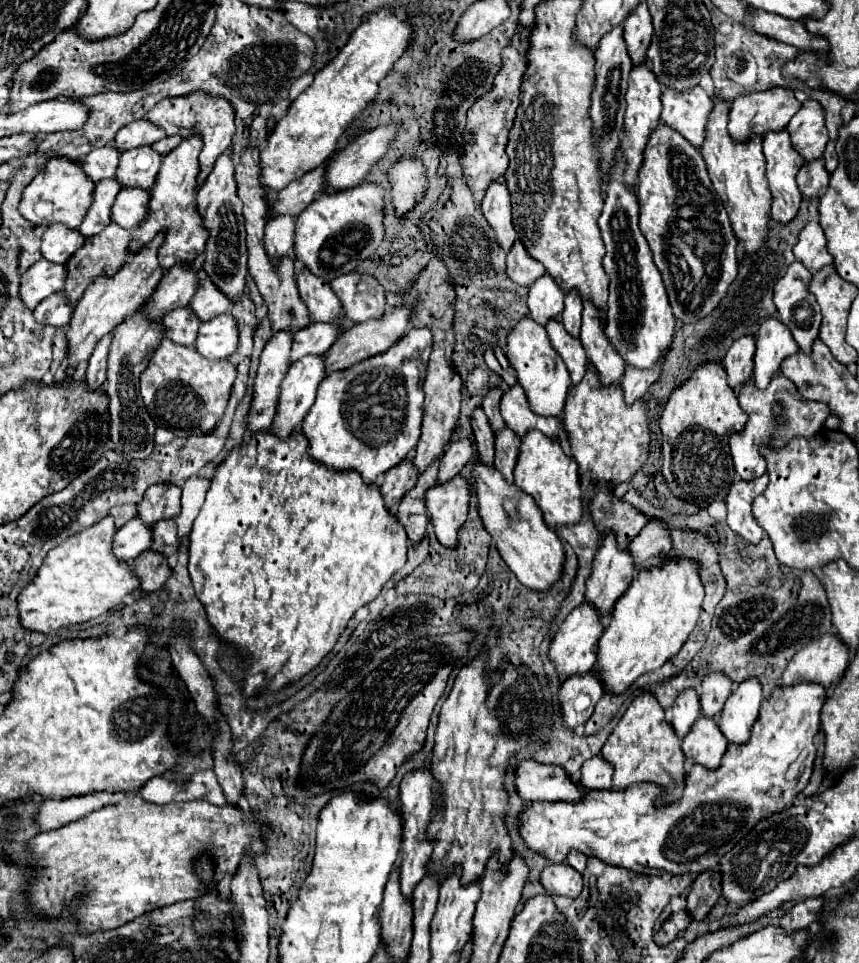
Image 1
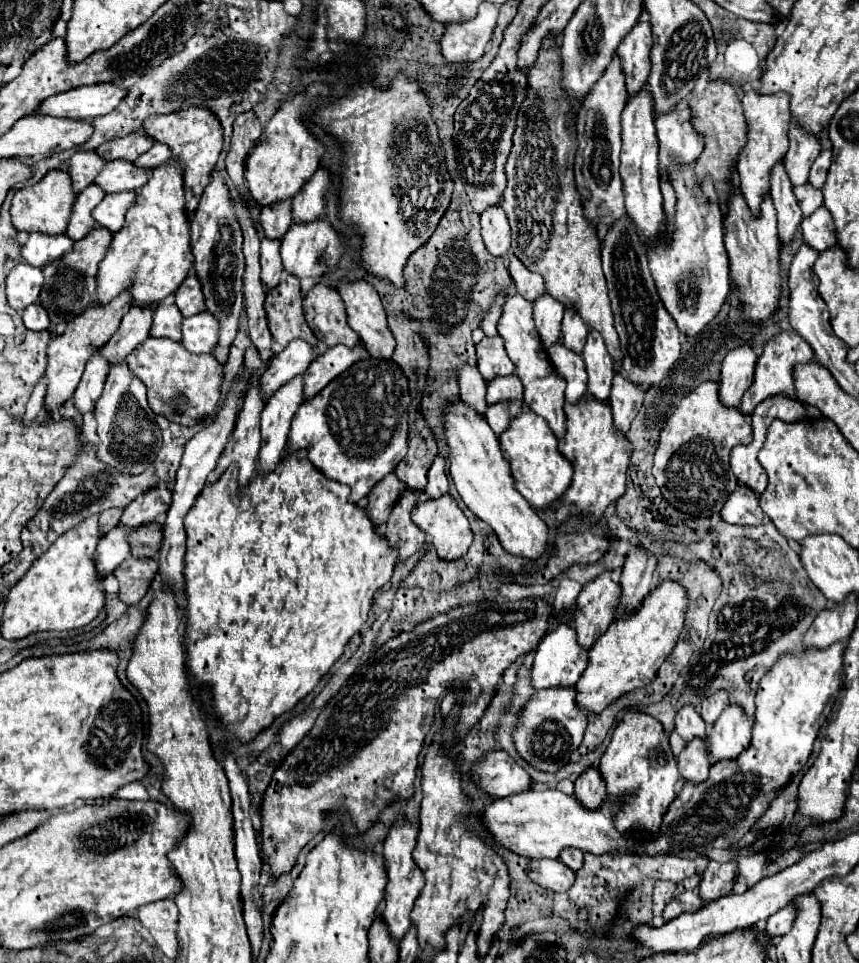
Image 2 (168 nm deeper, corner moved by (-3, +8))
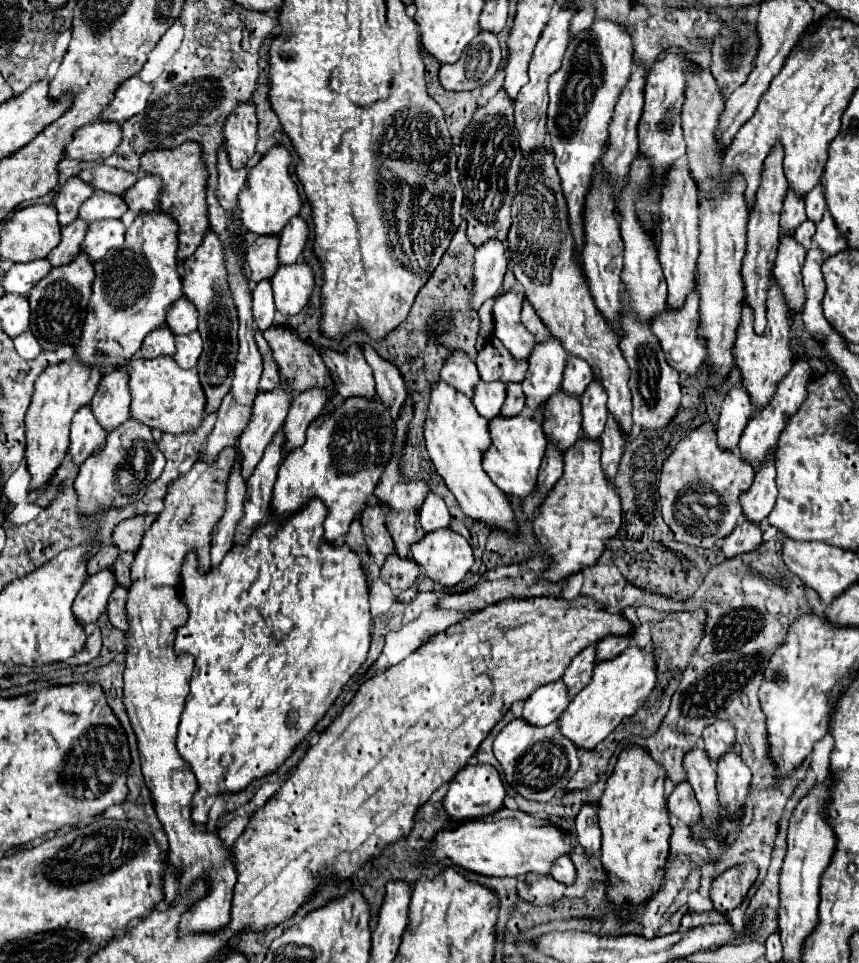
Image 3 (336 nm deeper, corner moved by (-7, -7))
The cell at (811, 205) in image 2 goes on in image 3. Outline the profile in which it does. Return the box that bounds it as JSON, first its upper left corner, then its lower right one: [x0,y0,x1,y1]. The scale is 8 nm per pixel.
[795,220,815,250]

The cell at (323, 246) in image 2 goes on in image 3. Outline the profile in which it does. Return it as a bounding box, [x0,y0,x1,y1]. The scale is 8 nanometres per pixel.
[271,262,315,316]

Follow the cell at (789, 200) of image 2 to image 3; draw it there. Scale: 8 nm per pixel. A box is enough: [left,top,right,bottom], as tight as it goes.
[773,234,807,312]

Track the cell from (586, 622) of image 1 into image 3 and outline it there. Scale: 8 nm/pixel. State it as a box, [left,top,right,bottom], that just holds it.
[523,680,571,726]

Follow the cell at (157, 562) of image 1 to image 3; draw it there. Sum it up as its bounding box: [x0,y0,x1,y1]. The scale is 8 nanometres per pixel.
[107,586,129,630]

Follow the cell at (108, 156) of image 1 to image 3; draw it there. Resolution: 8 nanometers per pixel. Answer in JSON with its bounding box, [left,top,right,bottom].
[55,176,93,226]

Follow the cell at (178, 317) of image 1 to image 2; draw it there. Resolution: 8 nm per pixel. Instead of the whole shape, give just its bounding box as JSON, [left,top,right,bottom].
[149,303,183,341]

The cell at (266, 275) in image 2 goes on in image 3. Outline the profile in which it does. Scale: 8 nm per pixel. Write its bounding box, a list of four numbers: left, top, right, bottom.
[253,280,275,330]

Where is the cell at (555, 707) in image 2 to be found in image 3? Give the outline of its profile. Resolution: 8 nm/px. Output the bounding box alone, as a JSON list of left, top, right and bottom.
[493,718,579,802]

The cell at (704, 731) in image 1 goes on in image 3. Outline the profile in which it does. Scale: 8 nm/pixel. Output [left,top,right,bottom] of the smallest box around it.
[667,780,701,826]

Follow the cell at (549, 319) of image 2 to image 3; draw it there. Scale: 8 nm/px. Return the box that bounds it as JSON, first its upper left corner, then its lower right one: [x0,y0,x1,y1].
[523,336,567,410]

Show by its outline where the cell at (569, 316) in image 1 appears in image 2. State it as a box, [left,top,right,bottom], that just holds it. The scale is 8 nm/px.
[561,309,589,355]

